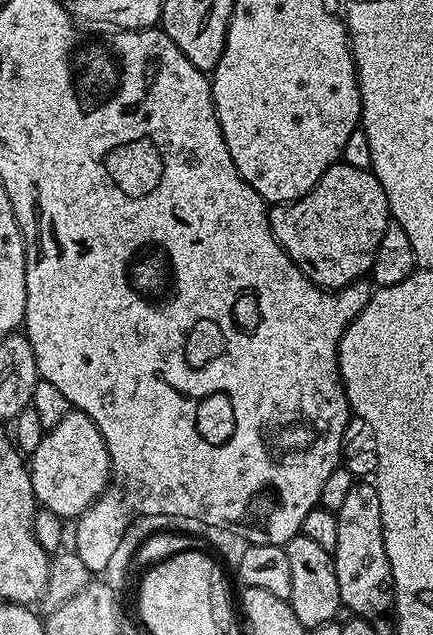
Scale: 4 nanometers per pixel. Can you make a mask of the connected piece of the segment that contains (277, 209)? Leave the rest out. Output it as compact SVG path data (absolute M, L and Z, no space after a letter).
M341 160L327 168L324 176L320 176L317 184L303 198L271 205L268 213L274 239L294 261L296 268L300 268L308 280L331 292L343 290L369 275L376 260L376 248L380 248L380 236L384 236L384 228L392 222L384 188L380 188L380 180L376 180L373 170L352 168L352 164Z

